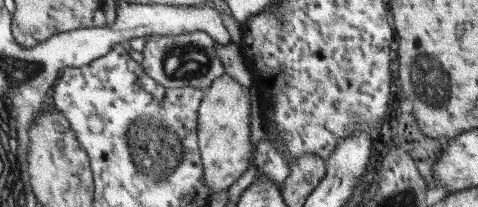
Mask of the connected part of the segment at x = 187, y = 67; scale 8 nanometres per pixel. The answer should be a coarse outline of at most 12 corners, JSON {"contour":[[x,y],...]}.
{"contour":[[150,34],[144,70],[168,89],[208,89],[224,74],[215,41]]}

